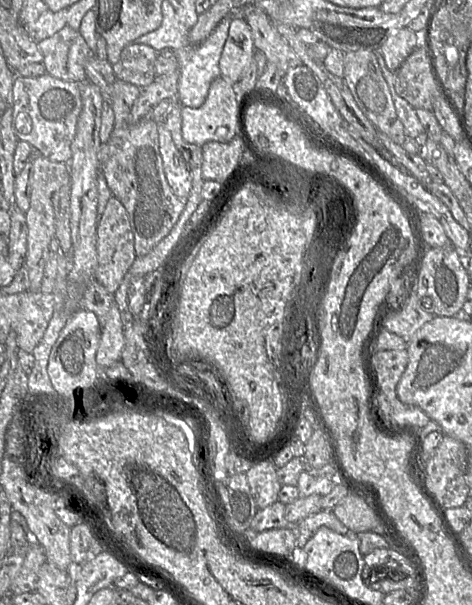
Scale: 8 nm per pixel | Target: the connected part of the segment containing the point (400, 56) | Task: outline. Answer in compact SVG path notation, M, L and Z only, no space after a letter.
M408 28L390 36L379 49L387 68L396 72L416 47L428 44L427 37L428 30L414 32Z

